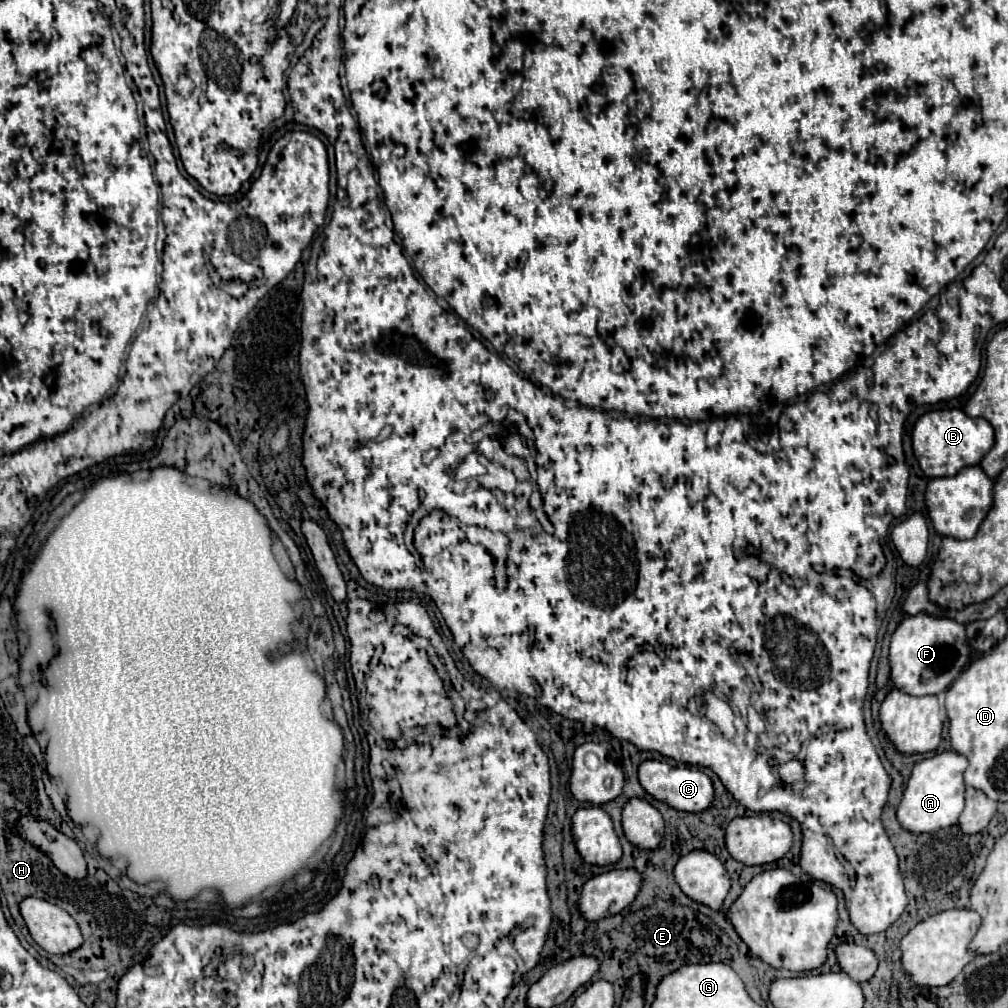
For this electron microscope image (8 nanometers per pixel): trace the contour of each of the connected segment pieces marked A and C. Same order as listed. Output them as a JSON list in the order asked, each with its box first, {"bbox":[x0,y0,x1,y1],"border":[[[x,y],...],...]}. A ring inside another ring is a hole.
[{"bbox":[896,751,968,833],"border":[[[944,751],[934,757],[928,757],[920,763],[914,765],[912,775],[906,783],[906,789],[902,793],[902,801],[896,809],[896,819],[900,827],[908,833],[930,833],[938,829],[946,829],[958,823],[958,817],[964,809],[964,769],[968,761],[966,757],[954,753],[954,751]]]},{"bbox":[638,759,714,811],"border":[[[648,759],[642,761],[638,767],[638,779],[640,785],[644,787],[644,791],[648,795],[652,795],[654,799],[678,809],[678,811],[704,811],[712,805],[712,797],[714,797],[714,787],[708,775],[704,775],[700,769],[694,767],[686,767],[686,765],[672,765],[668,761],[656,761],[656,759]]]}]

